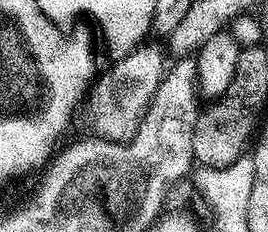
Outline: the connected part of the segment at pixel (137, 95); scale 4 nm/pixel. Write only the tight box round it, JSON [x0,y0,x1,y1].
[79,44,164,142]

